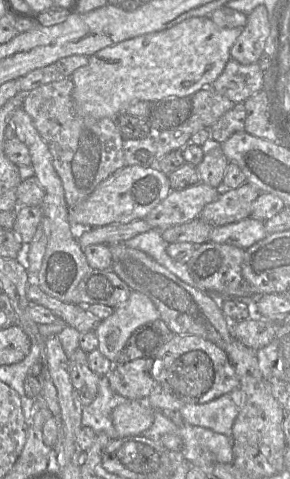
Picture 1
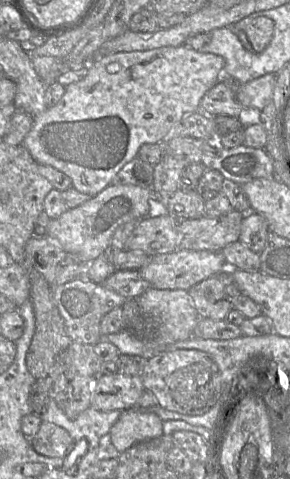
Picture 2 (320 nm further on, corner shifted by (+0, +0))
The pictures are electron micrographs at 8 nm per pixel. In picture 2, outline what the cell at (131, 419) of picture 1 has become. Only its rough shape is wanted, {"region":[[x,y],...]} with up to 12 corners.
{"region":[[122,411],[108,434],[123,453],[163,435],[154,413]]}

